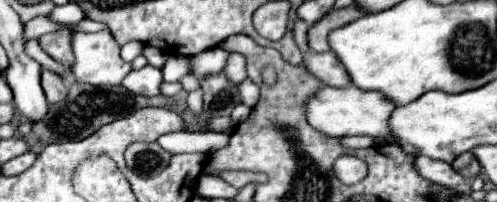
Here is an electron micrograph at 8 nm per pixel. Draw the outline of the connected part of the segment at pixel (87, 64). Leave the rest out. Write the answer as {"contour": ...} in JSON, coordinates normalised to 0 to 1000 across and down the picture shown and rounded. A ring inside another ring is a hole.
{"contour":[[[201,149],[189,168],[145,158],[145,267],[145,356],[157,406],[233,426],[245,416],[266,347],[266,317],[245,297],[241,228],[221,149]]]}

